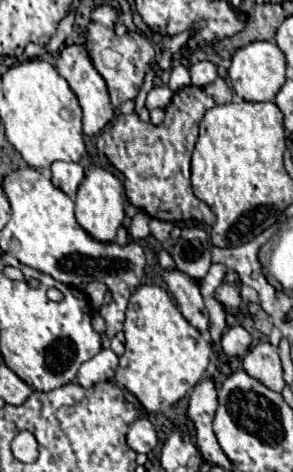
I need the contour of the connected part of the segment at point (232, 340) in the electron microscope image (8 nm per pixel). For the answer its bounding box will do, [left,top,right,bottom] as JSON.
[221,325,251,359]

